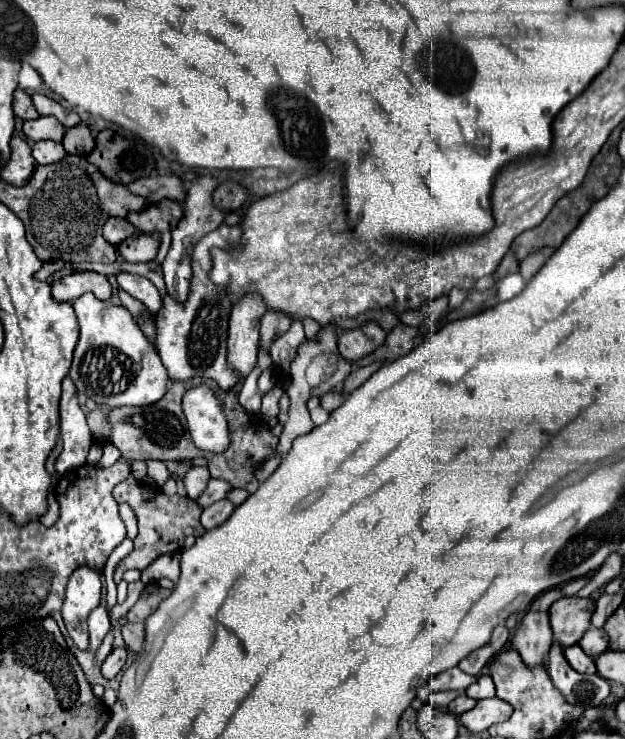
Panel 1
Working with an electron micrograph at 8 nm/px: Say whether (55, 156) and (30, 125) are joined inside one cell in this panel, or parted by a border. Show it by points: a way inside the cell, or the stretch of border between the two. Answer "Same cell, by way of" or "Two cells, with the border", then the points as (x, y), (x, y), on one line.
Two cells, with the border (31, 144), (43, 140), (53, 140), (53, 142), (62, 143)

